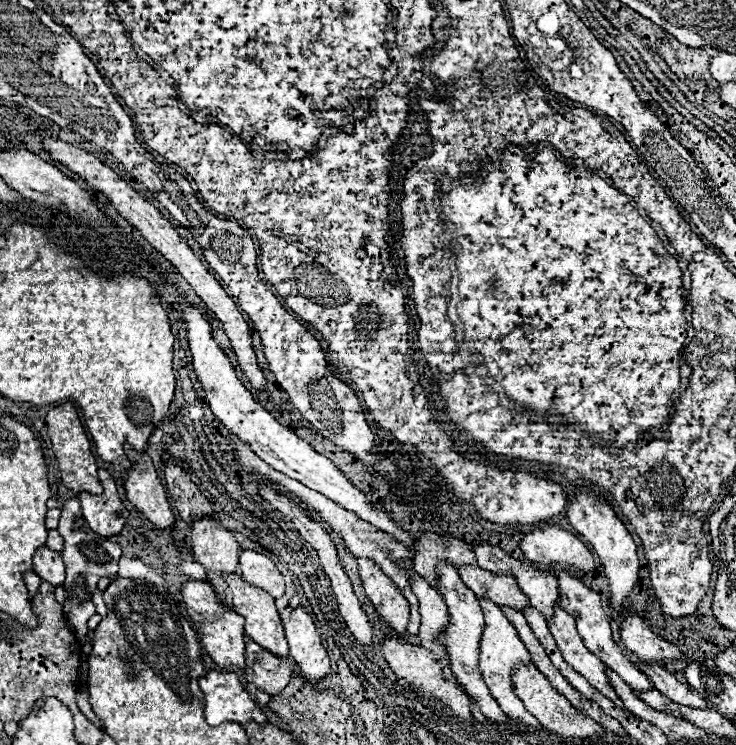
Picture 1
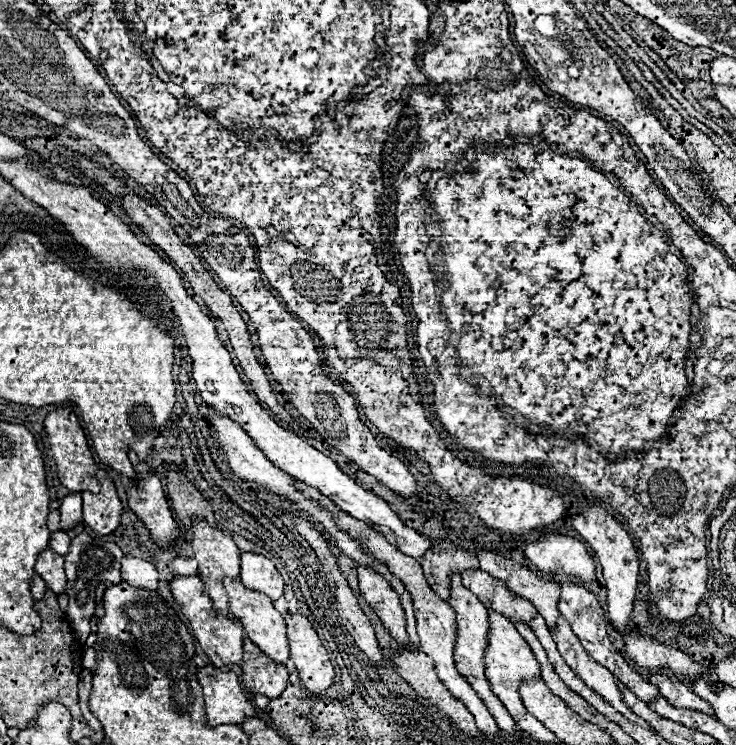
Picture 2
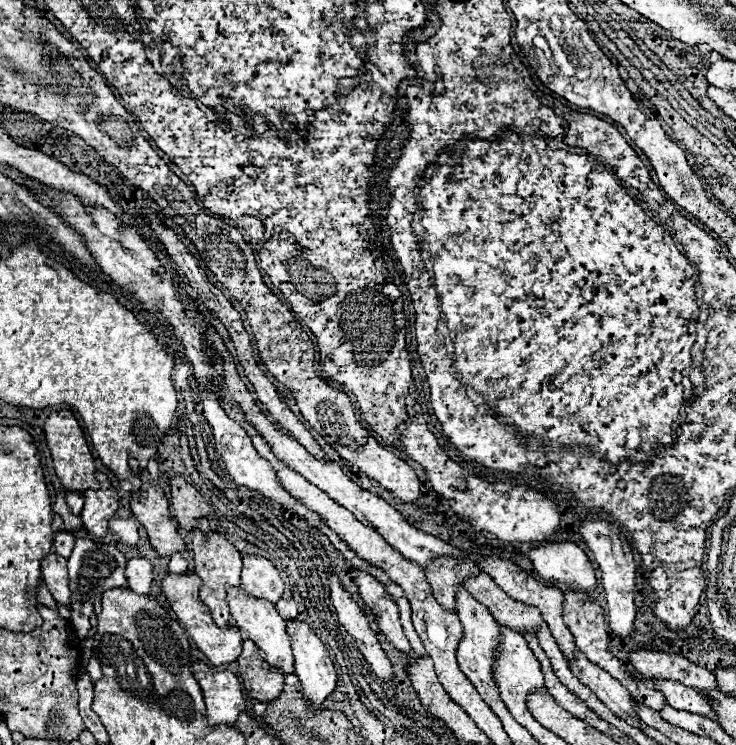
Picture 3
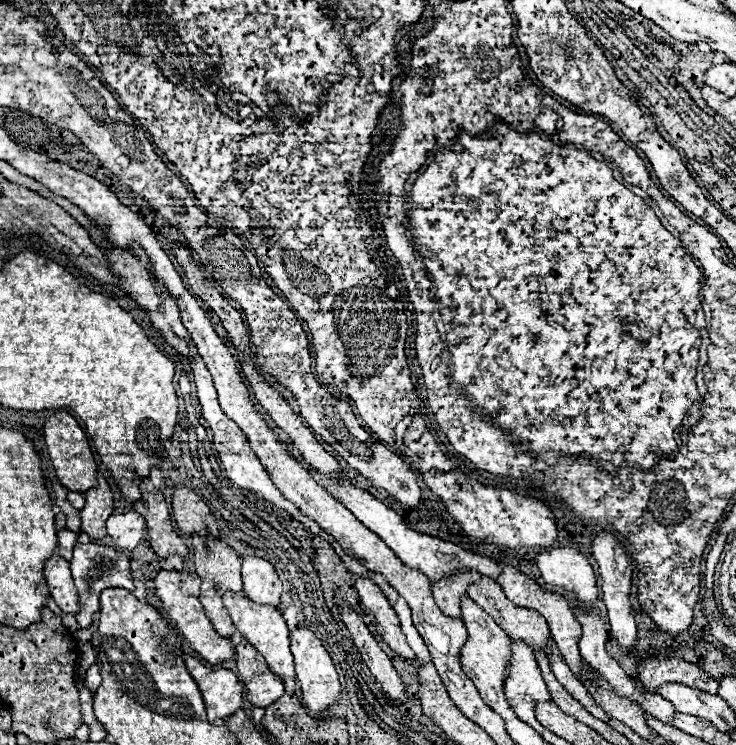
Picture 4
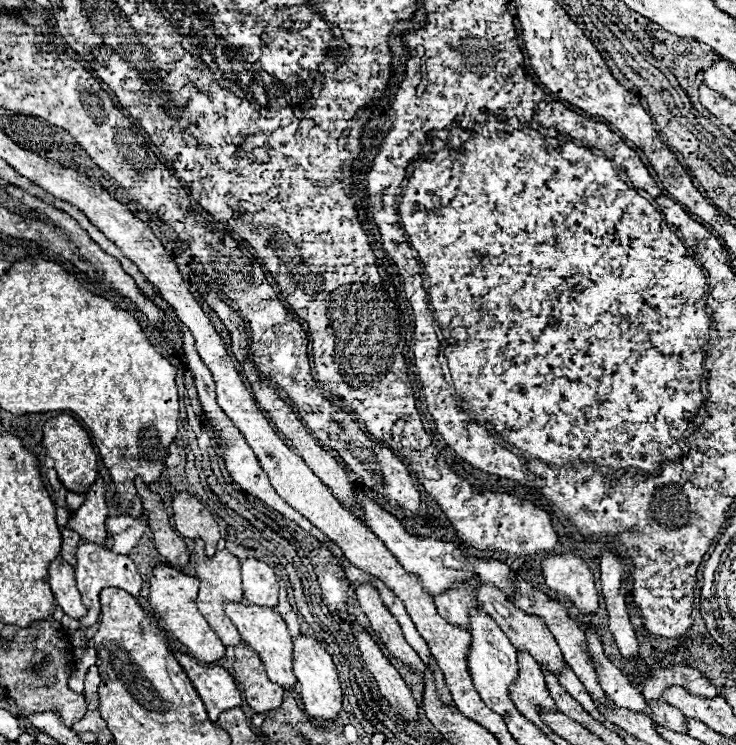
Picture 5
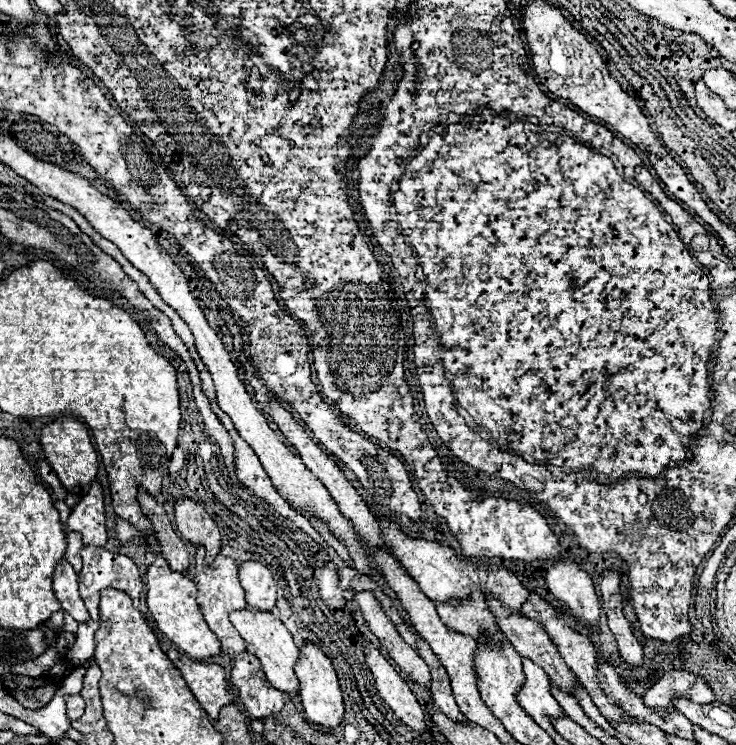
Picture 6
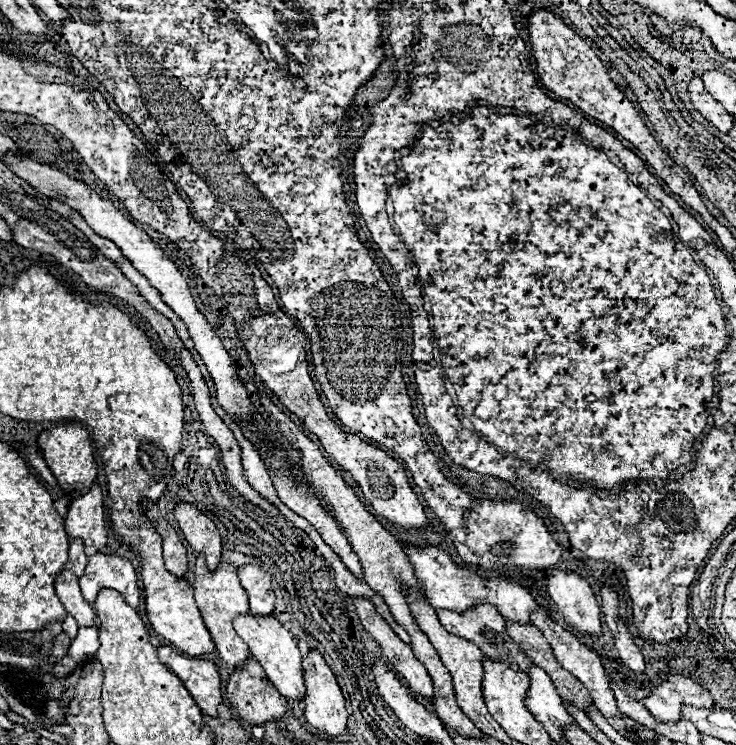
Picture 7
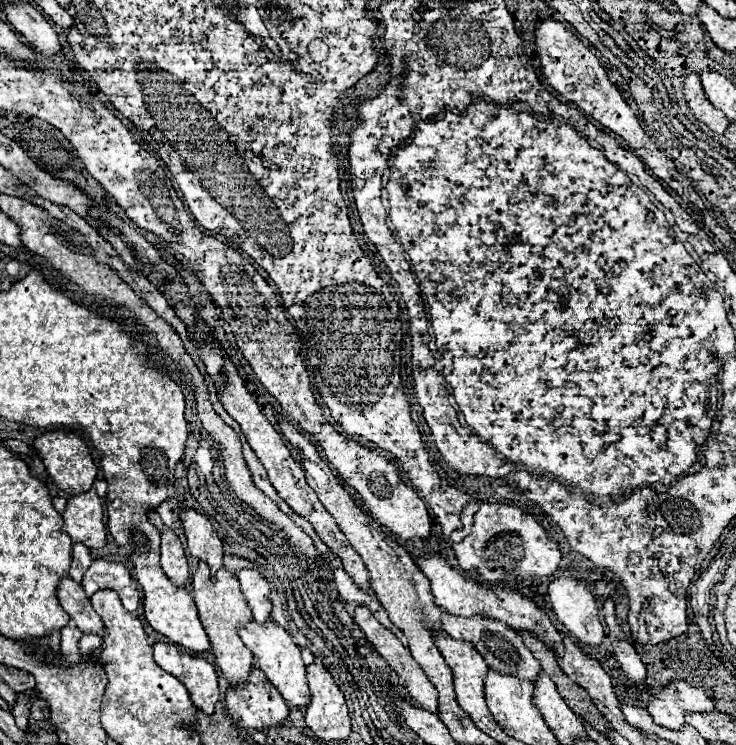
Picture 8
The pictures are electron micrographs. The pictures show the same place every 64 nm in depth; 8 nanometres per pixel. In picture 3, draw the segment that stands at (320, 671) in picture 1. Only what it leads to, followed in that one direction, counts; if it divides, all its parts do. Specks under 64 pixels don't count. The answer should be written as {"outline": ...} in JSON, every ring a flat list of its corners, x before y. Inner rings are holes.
{"outline":[[286,620,292,642,292,654,296,664,296,676,300,678,304,696,320,706,336,686,334,664,312,628,302,620]]}

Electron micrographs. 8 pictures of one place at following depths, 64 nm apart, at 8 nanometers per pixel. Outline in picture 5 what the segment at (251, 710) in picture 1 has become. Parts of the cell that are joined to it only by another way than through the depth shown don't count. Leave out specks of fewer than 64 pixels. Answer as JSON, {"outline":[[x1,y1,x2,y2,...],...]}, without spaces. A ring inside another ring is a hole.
{"outline":[[180,652,176,654,176,658,186,670,188,678,192,680,196,692,200,694,208,710,208,718,212,722,216,722,222,712,230,708,238,708,242,704,242,696,240,690,236,688,236,680,232,674,228,674,228,670,220,666,206,666,194,660,192,656]]}

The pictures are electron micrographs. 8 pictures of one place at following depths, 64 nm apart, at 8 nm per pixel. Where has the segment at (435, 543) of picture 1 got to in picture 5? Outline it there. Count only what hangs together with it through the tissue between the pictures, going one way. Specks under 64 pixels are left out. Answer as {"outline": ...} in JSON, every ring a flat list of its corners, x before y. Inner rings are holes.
{"outline":[[478,580,462,582,450,586,446,592,434,596,436,608,442,618,446,618,450,624,458,624,462,628,468,628,468,610,478,608,474,598,474,588,478,586]]}

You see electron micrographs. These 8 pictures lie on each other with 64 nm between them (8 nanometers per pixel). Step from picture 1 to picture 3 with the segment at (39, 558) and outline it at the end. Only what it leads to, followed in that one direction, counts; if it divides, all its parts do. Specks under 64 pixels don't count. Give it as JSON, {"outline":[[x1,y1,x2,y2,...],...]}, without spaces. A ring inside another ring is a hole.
{"outline":[[50,552,42,558,40,564,42,580,50,588,56,602,68,604,70,602,70,590,68,590,68,572,66,572,66,558]]}

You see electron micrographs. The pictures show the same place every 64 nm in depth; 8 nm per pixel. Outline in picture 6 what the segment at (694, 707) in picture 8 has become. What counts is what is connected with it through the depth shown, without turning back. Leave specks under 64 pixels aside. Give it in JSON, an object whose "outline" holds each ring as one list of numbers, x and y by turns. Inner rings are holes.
{"outline":[[672,670,660,676,652,688,646,690,644,704,652,710,674,710,672,696,688,696,698,704,714,702,714,690,703,678,686,670]]}

